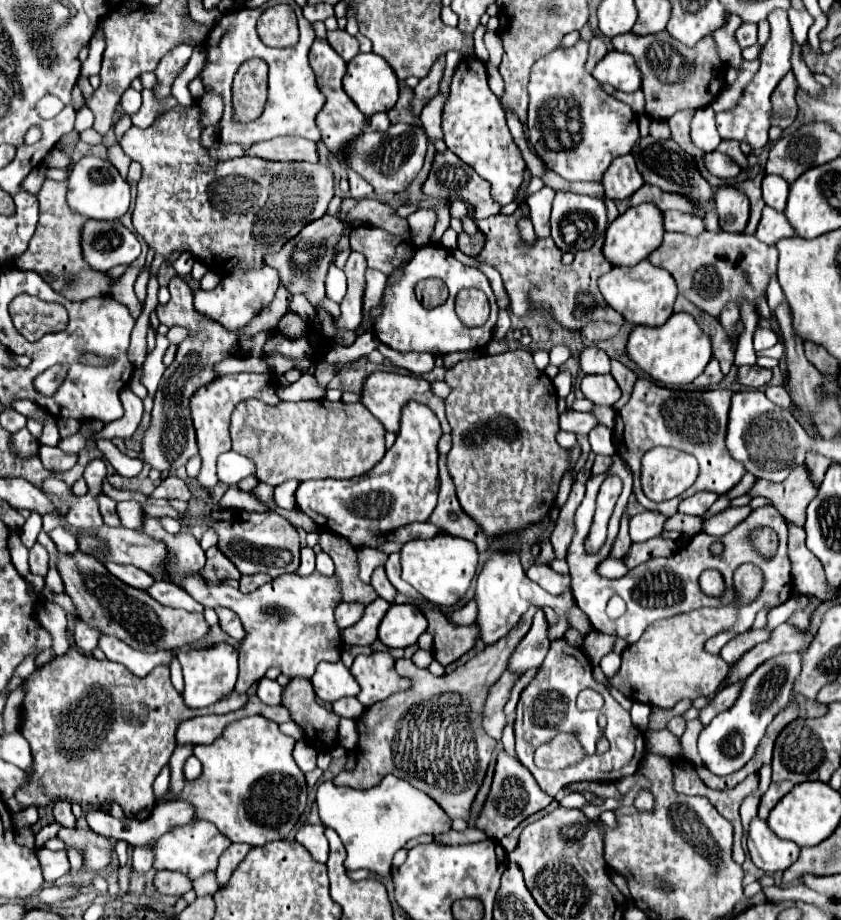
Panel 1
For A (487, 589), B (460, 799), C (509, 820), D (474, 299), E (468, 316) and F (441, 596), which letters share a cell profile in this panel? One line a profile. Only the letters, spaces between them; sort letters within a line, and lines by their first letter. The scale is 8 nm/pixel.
A
B
C
D E
F

